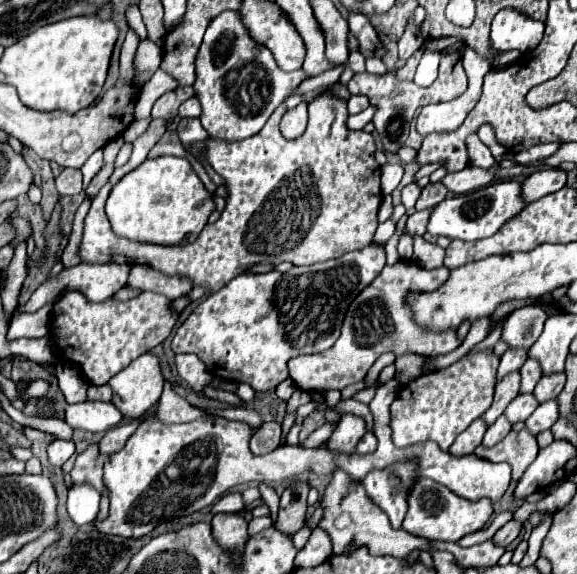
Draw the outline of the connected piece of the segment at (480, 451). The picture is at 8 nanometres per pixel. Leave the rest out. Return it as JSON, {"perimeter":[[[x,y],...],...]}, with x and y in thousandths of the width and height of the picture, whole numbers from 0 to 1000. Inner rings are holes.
{"perimeter":[[[910,746],[903,753],[882,753],[879,763],[872,763],[858,780],[837,780],[830,777],[823,784],[827,794],[844,798],[851,805],[879,805],[886,808],[887,834],[898,838],[910,815],[931,798],[931,767],[920,760]]]}

